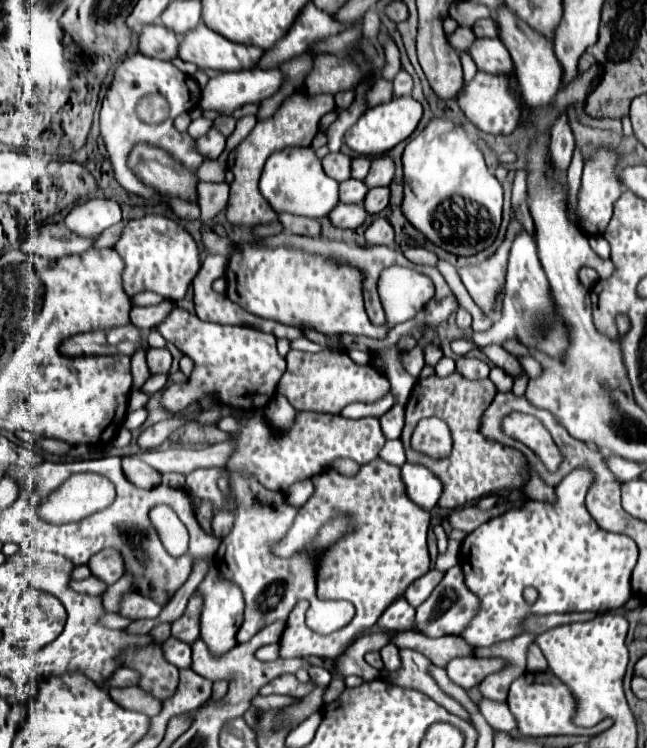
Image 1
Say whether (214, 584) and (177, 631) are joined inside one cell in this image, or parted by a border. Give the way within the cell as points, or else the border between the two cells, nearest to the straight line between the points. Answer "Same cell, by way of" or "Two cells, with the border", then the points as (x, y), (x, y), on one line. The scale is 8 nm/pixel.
Two cells, with the border (196, 592), (200, 593), (201, 597), (203, 597), (203, 608), (201, 611), (200, 618), (200, 637)

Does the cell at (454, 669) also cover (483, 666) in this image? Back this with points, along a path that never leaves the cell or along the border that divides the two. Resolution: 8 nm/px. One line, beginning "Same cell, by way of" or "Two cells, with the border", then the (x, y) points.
Same cell, by way of (470, 664)

